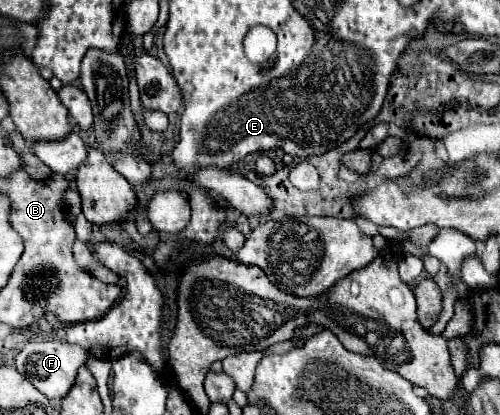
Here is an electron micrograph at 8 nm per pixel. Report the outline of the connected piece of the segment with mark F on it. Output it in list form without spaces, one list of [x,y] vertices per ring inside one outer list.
[[[30,341],[18,355],[16,355],[16,369],[48,399],[64,399],[72,385],[76,383],[78,369],[86,363],[88,353],[78,349],[78,345],[60,343],[60,341]]]

